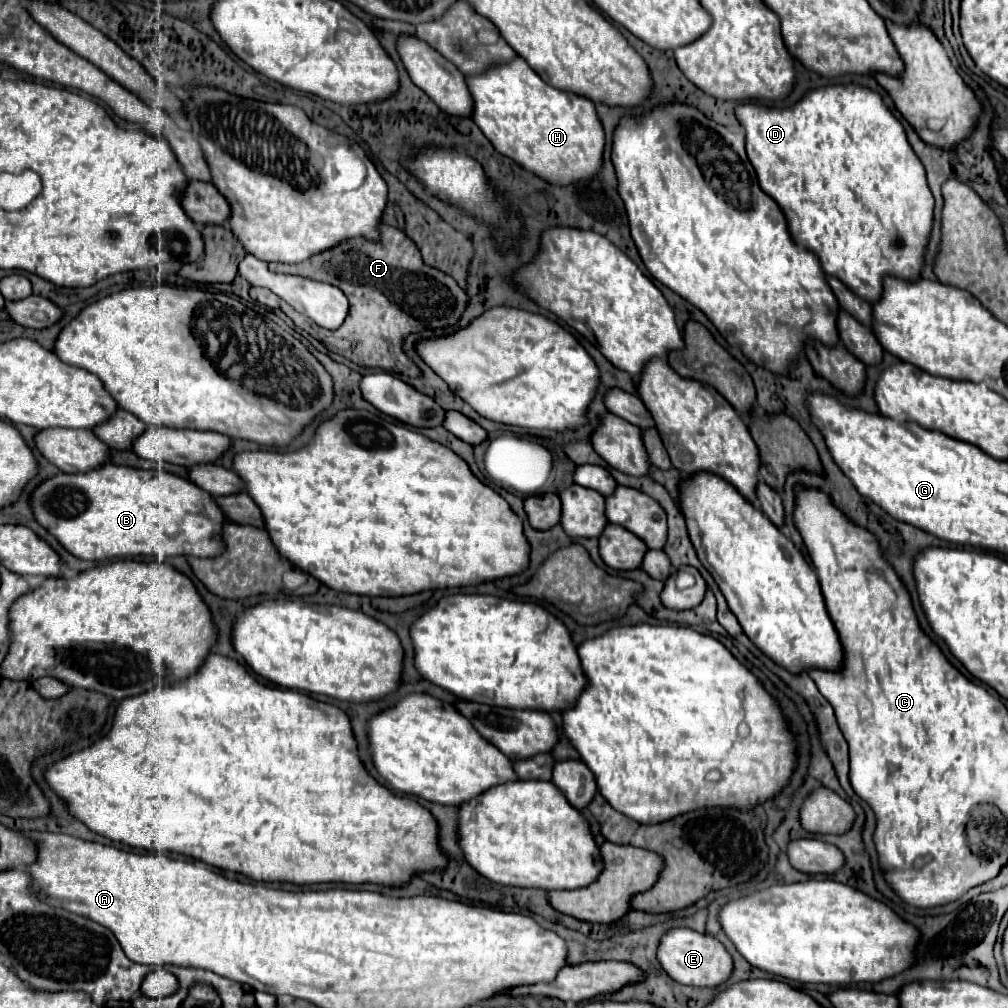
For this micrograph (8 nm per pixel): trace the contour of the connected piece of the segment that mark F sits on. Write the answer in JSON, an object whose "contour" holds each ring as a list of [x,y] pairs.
{"contour":[[[384,224],[380,230],[382,230],[380,244],[368,244],[368,240],[350,240],[348,244],[340,244],[336,252],[328,252],[328,256],[316,256],[316,260],[308,260],[308,264],[294,264],[294,266],[270,264],[270,268],[274,272],[300,274],[310,280],[334,284],[348,296],[350,312],[346,316],[346,322],[338,330],[324,330],[324,328],[318,328],[316,324],[308,324],[306,332],[314,336],[316,340],[320,340],[328,350],[366,368],[382,368],[396,374],[410,376],[410,378],[420,378],[422,376],[420,368],[410,360],[410,356],[402,348],[404,338],[410,334],[424,332],[424,326],[426,330],[434,330],[434,332],[444,332],[458,326],[464,310],[468,308],[468,294],[458,286],[458,282],[452,276],[432,266],[426,266],[420,256],[420,250],[404,232]]]}

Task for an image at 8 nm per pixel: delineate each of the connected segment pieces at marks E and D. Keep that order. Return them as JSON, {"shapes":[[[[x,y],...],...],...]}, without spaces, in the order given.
{"shapes":[[[[670,928],[658,942],[658,962],[662,970],[680,984],[692,986],[716,986],[728,980],[732,972],[732,958],[726,948],[708,934],[700,934],[692,928]]],[[[856,82],[852,84],[834,84],[834,86],[824,86],[824,88],[814,88],[808,90],[794,106],[790,108],[772,108],[772,106],[756,106],[756,104],[740,104],[736,108],[736,118],[742,124],[742,128],[746,130],[746,152],[748,158],[756,170],[758,176],[758,184],[760,188],[764,188],[764,192],[768,192],[768,196],[772,196],[790,226],[792,238],[796,240],[796,244],[802,244],[806,250],[814,252],[820,260],[820,266],[826,274],[836,276],[838,280],[842,280],[852,292],[856,292],[860,298],[874,302],[880,298],[882,294],[882,278],[886,274],[898,276],[898,278],[906,278],[906,280],[918,280],[920,276],[920,268],[922,268],[922,256],[924,256],[924,248],[932,230],[932,218],[934,218],[934,198],[932,192],[926,184],[926,174],[924,174],[924,166],[918,160],[918,156],[912,152],[912,146],[908,144],[906,132],[902,128],[902,124],[894,118],[894,114],[888,110],[888,106],[884,104],[882,96],[866,86],[860,86]]]]}

